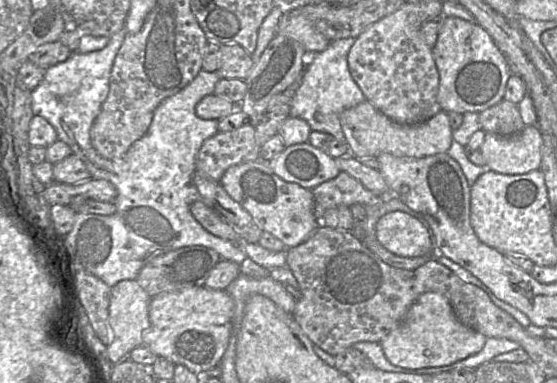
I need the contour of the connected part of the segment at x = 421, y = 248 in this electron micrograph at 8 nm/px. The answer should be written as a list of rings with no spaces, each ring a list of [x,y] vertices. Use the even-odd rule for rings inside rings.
[[[392,211],[376,224],[376,238],[389,252],[401,257],[421,257],[434,253],[434,237],[415,217]]]

